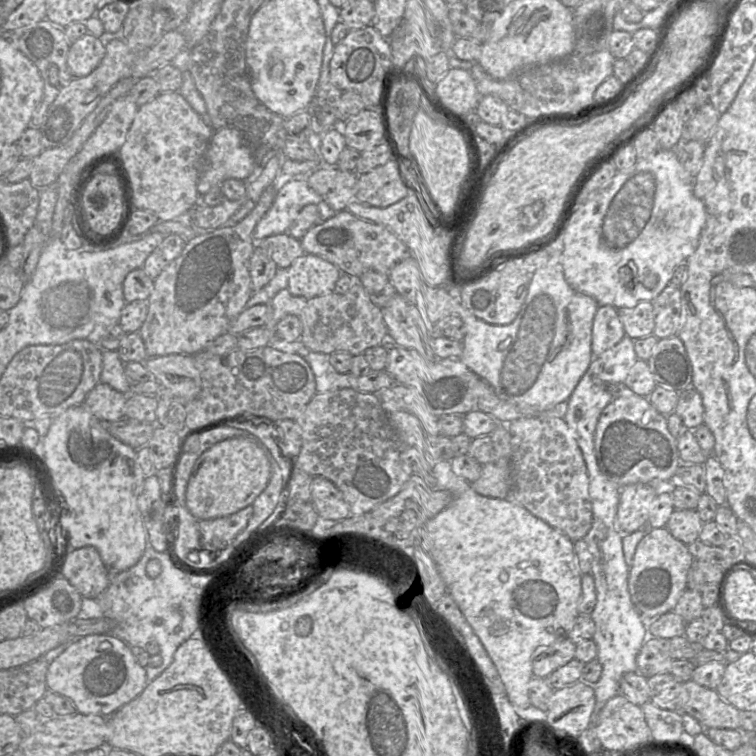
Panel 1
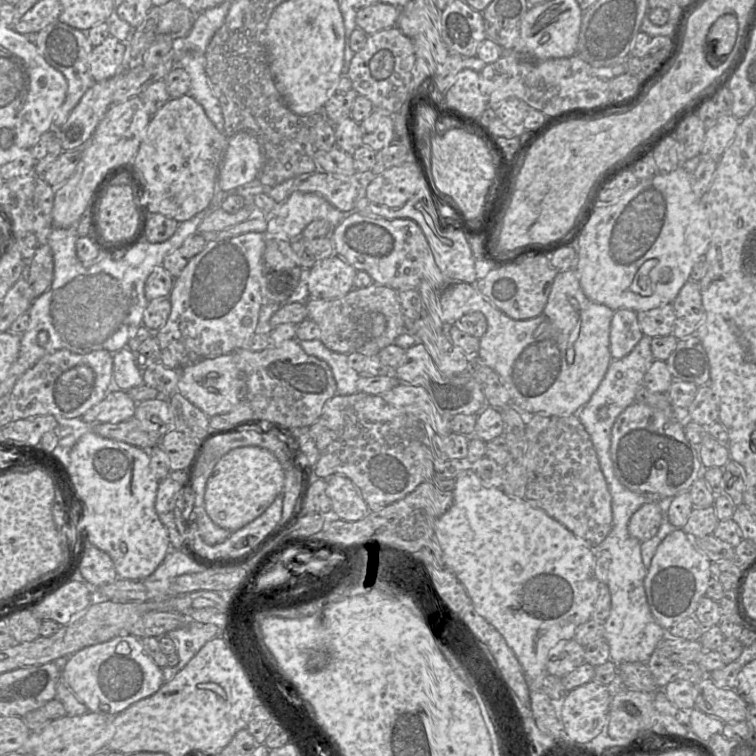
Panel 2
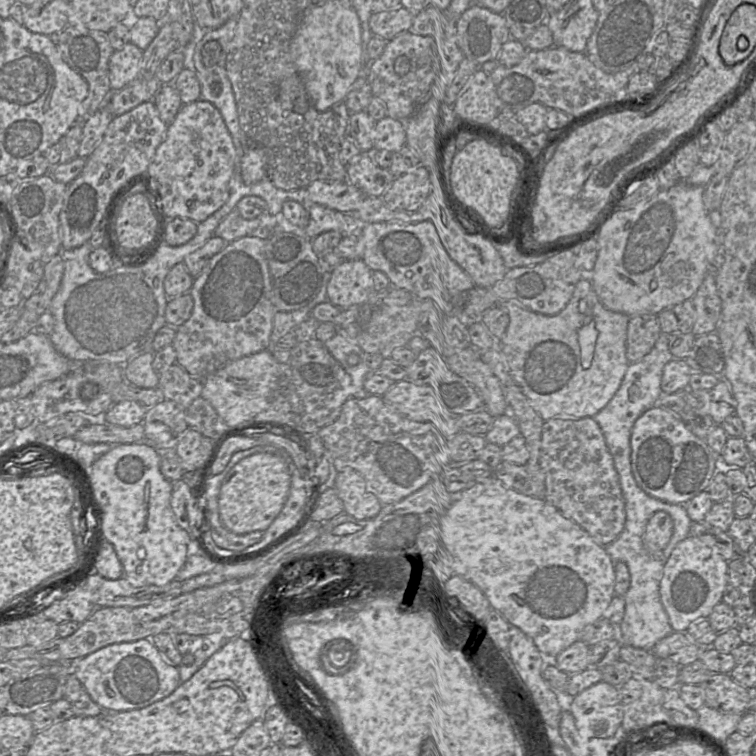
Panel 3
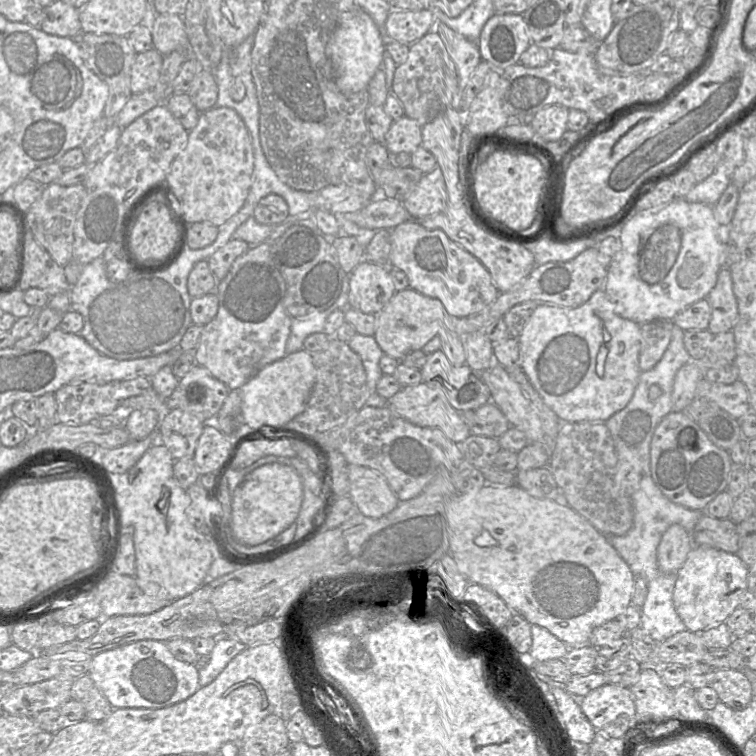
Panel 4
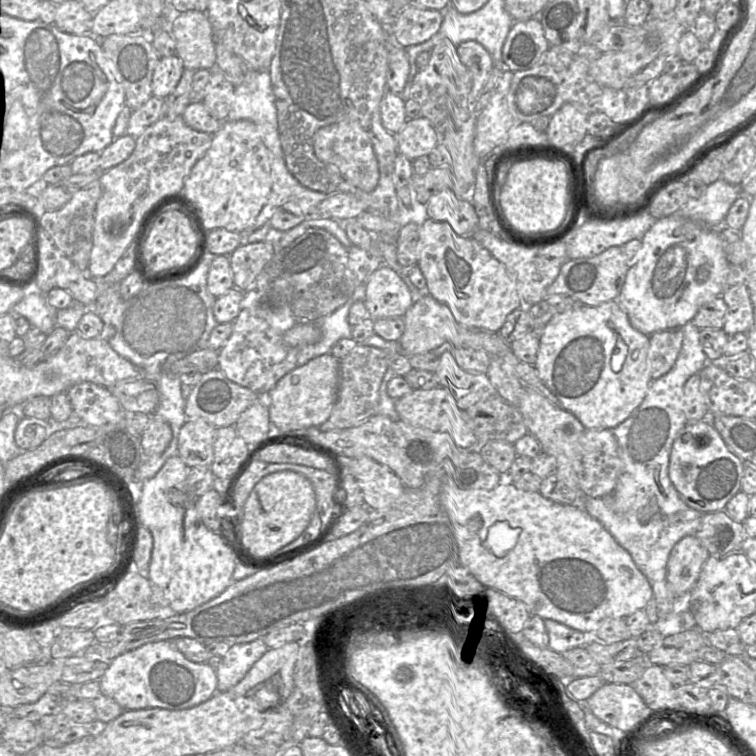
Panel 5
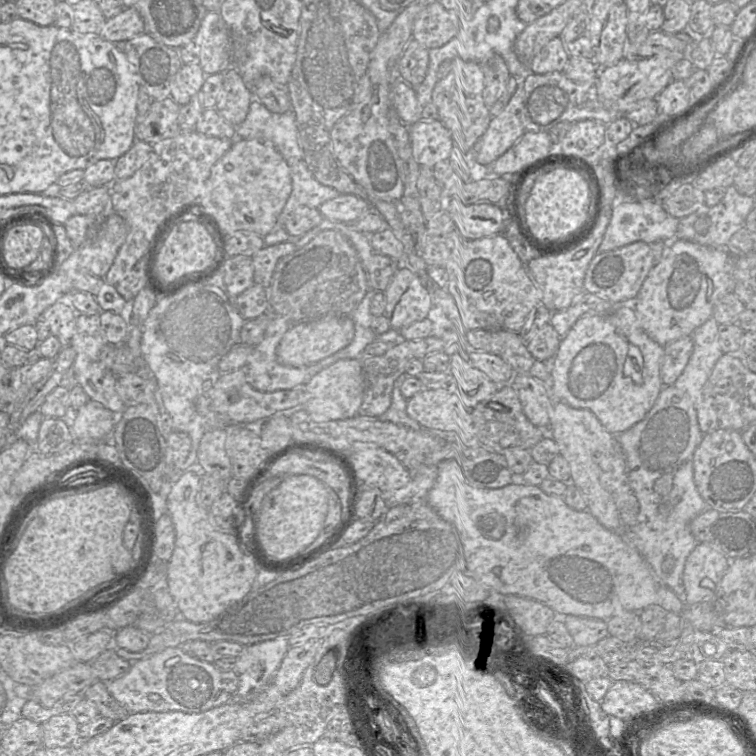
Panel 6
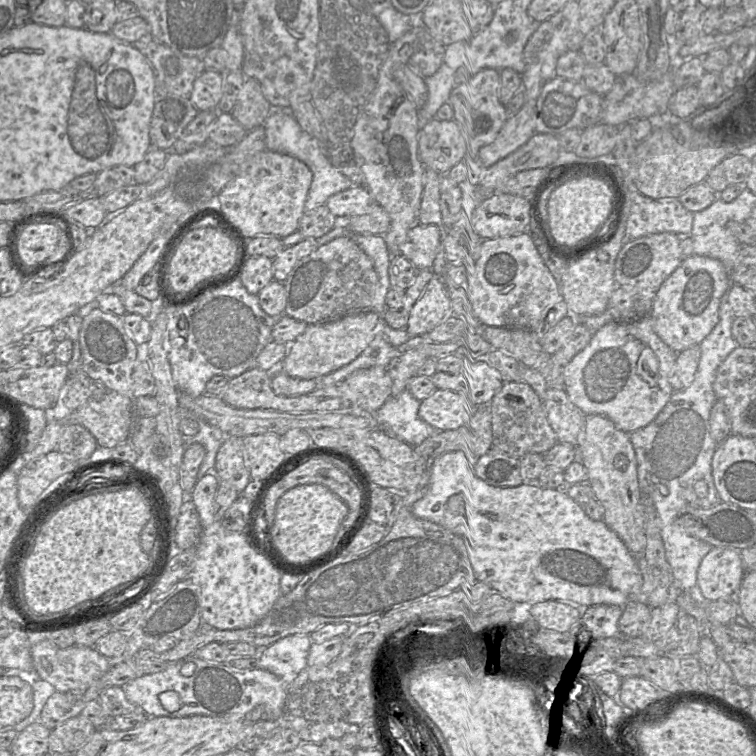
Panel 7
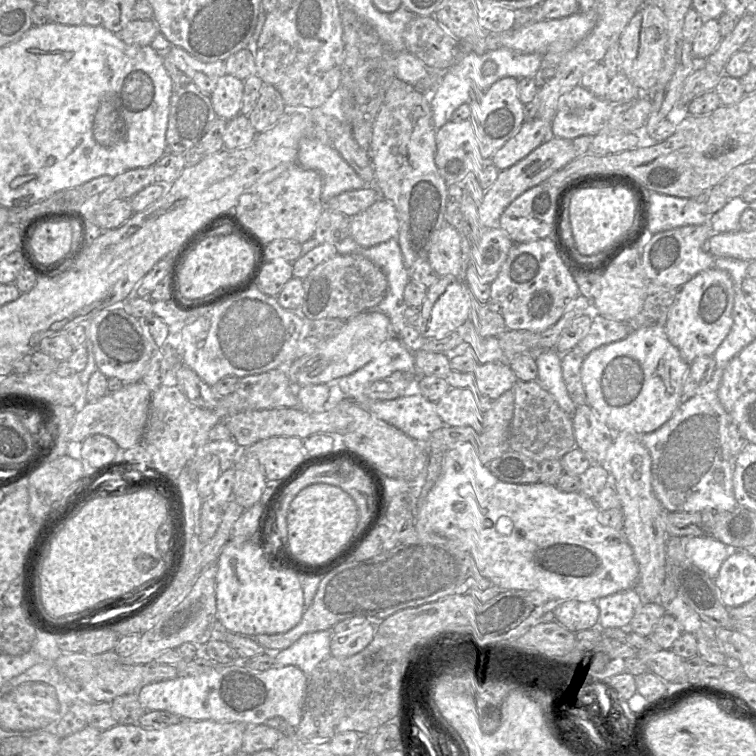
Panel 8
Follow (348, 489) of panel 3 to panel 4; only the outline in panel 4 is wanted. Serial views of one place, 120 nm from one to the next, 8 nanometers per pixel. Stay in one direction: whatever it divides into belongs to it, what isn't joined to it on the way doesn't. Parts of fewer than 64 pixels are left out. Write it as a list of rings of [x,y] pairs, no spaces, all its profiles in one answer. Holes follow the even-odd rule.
[[[340,453],[340,455],[343,457],[349,472],[349,497],[362,515],[370,518],[381,518],[397,507],[399,500],[382,474],[368,467],[349,464],[343,454]]]

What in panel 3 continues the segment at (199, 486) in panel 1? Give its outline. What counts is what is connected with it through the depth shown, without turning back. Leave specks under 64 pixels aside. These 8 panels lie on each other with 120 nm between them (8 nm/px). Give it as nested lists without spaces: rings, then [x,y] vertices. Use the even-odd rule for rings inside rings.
[[[261,452],[242,458],[227,472],[220,488],[218,508],[223,525],[237,534],[267,529],[284,507],[290,487],[290,469],[283,457]]]

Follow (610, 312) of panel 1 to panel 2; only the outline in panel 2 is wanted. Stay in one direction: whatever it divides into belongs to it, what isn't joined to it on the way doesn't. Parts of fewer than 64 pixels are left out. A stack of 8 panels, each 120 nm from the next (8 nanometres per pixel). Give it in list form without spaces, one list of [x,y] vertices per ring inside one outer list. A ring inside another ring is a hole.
[[[614,311],[610,325],[610,353],[614,360],[628,355],[643,336],[635,311]]]

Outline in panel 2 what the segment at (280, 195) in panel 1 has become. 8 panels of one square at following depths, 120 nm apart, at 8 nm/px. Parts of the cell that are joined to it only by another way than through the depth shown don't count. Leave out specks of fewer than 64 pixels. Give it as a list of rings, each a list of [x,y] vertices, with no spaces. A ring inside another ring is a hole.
[[[295,191],[284,202],[269,211],[267,215],[272,219],[264,234],[266,241],[272,239],[293,241],[300,238],[305,227],[314,220],[324,219],[335,227],[349,214],[334,208],[318,195]]]

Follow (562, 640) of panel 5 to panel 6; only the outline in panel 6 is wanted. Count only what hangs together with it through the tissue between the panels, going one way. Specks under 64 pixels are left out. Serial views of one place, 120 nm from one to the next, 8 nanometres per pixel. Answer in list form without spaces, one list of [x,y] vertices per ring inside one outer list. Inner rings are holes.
[[[556,615],[556,621],[564,623],[575,646],[595,646],[609,635],[607,622],[601,619]]]

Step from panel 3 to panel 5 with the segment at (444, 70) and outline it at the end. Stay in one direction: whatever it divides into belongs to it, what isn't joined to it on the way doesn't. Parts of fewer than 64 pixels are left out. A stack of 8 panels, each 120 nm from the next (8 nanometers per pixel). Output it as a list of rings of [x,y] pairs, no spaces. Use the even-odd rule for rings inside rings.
[[[465,41],[456,46],[461,62],[467,67],[472,76],[470,93],[470,108],[472,101],[480,94],[480,90],[488,83],[494,60],[488,50],[476,41]]]

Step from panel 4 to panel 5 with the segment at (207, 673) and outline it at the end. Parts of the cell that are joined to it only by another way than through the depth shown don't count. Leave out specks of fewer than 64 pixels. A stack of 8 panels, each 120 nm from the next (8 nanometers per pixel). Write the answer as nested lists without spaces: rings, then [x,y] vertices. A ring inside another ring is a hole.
[[[261,639],[232,645],[216,668],[216,692],[225,692],[237,685],[268,649]]]

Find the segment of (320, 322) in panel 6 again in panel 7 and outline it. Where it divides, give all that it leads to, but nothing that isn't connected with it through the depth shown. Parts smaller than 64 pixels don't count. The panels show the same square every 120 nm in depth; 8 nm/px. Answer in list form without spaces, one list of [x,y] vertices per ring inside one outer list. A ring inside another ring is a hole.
[[[370,310],[347,315],[333,322],[308,324],[306,330],[290,344],[289,352],[281,362],[281,371],[294,378],[319,379],[354,361],[380,332],[381,315]]]

